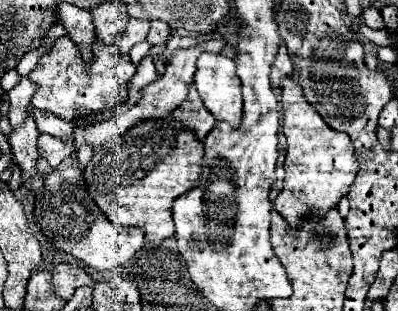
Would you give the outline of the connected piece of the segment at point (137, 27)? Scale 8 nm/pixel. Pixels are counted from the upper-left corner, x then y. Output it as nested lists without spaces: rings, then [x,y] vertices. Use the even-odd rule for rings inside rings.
[[[130,18],[130,22],[126,24],[126,30],[124,30],[124,34],[122,34],[122,38],[118,40],[120,52],[122,52],[122,54],[128,54],[128,50],[130,50],[134,44],[144,42],[146,36],[148,36],[148,28],[150,28],[150,22]]]

